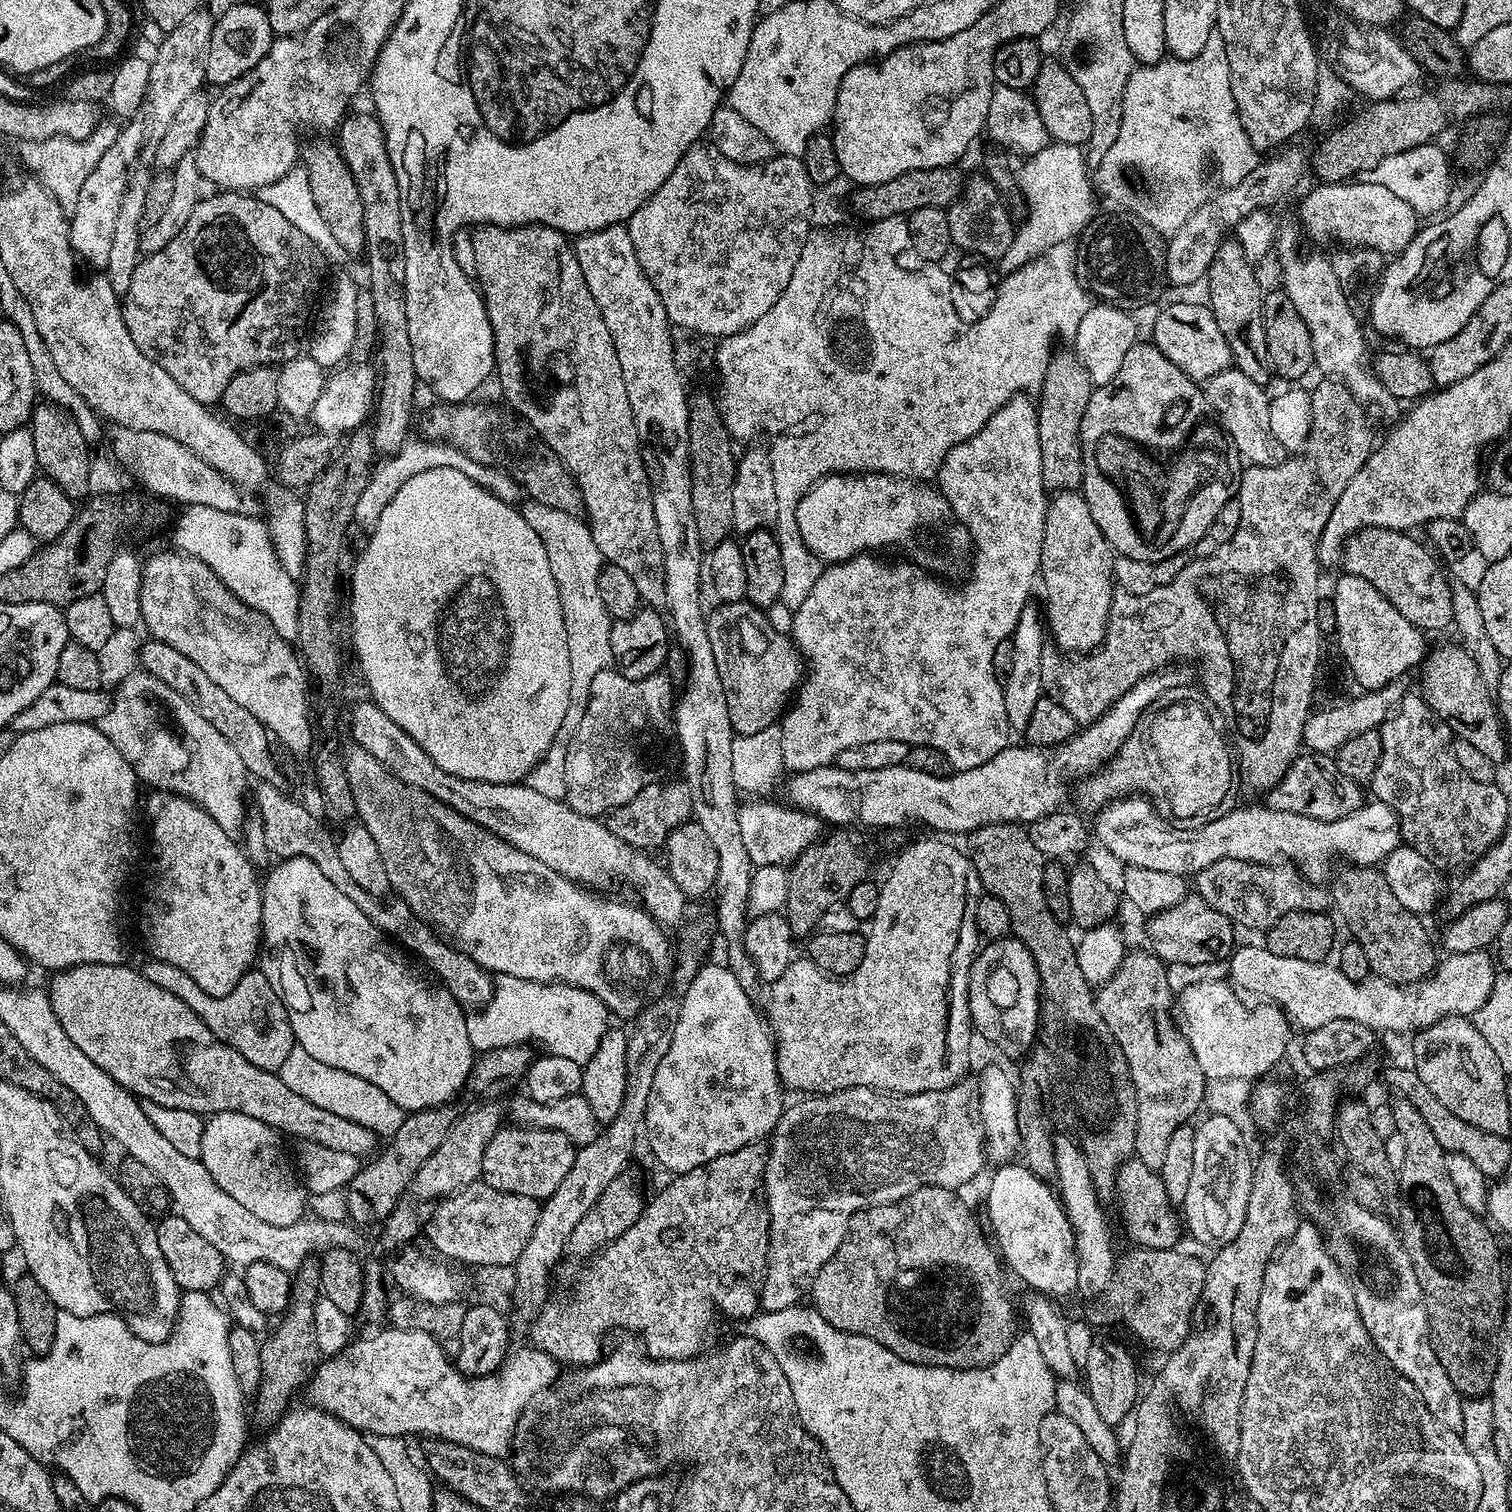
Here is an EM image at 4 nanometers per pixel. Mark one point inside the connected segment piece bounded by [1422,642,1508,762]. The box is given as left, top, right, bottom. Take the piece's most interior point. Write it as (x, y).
(1454, 688)

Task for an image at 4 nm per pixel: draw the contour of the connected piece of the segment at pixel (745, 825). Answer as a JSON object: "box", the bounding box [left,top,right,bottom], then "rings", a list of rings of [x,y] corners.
{"box":[738,802,823,867],"rings":[[[770,802],[741,803],[738,809],[744,847],[755,867],[782,865],[791,867],[806,849],[820,838],[823,823],[812,813]]]}

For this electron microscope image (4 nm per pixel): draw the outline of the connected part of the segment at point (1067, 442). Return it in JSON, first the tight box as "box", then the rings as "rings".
{"box":[1038,351,1094,492],"rings":[[[1075,351],[1058,352],[1049,355],[1044,382],[1038,388],[1038,442],[1042,450],[1045,489],[1070,492],[1079,489],[1084,482],[1080,427],[1086,414],[1086,406],[1090,406],[1090,394],[1094,385],[1090,382],[1090,374],[1086,374],[1086,366],[1078,362]]]}

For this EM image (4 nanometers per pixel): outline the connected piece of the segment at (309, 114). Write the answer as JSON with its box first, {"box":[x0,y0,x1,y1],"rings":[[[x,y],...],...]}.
{"box":[194,62,346,194],"rings":[[[258,62],[258,66],[254,70],[250,70],[241,80],[236,80],[233,84],[223,85],[217,92],[220,93],[217,96],[213,95],[211,97],[206,126],[200,135],[200,143],[194,149],[194,159],[201,177],[207,183],[209,180],[210,183],[217,184],[215,186],[217,189],[231,190],[241,194],[248,194],[253,190],[270,186],[270,182],[278,182],[278,178],[282,178],[292,168],[297,167],[298,157],[302,152],[302,139],[300,140],[300,135],[307,128],[313,128],[316,131],[313,133],[320,134],[323,133],[320,132],[323,128],[335,129],[346,115],[340,110],[340,92],[332,92],[332,64],[261,64]]]}

